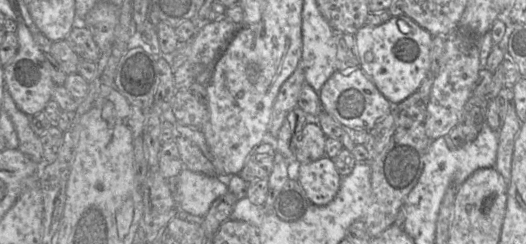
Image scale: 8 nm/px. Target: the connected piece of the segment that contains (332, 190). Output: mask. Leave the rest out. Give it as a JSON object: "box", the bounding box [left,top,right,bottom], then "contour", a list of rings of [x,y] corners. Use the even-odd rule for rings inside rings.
{"box":[298,158,342,206],"contour":[[[323,158],[308,164],[301,164],[298,181],[312,205],[326,206],[339,192],[342,176],[339,174],[334,160]]]}

